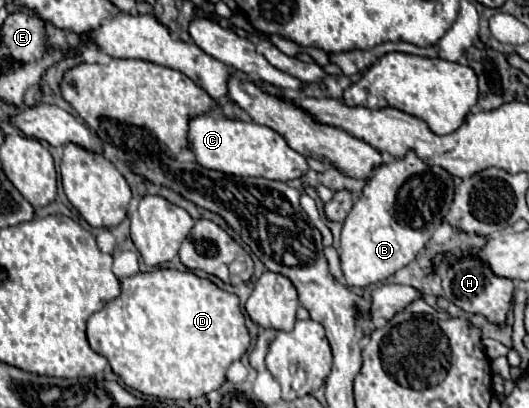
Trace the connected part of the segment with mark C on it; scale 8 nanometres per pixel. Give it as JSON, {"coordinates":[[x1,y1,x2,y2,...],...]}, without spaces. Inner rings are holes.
{"coordinates":[[203,113,189,119,189,151,195,155,195,161,207,169,223,171,229,175,243,175,243,177,265,177,265,179,277,179,277,181,291,181,297,177,303,177,309,169,303,155,293,151,285,139,275,133,273,129,257,123,245,123,245,121,231,121,219,113]]}

